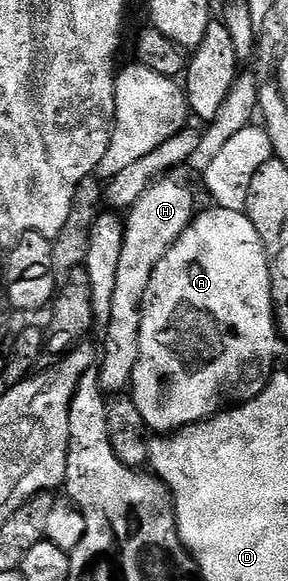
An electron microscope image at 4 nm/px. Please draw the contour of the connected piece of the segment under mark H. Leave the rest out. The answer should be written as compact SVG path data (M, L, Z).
M167 174L155 180L126 213L125 246L121 246L121 263L117 266L113 314L109 314L109 326L104 335L107 337L103 340L103 348L101 344L101 365L97 370L99 386L104 393L123 394L128 391L141 350L141 310L149 278L153 278L157 262L165 258L165 254L196 215L194 190L185 181L178 180L175 174Z

